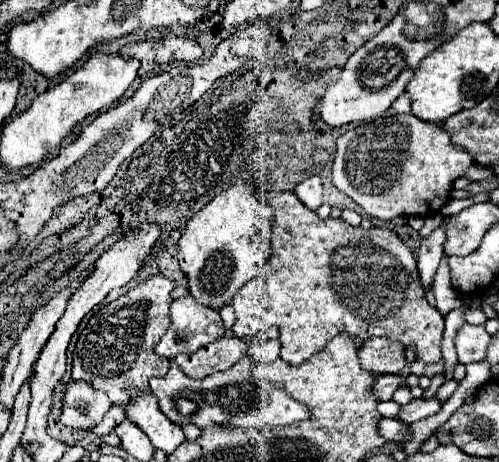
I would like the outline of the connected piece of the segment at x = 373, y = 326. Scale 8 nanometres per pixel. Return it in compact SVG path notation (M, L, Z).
M265 192L261 198L275 212L271 258L263 266L261 276L247 282L231 302L237 316L233 324L233 332L237 336L255 336L255 332L259 330L279 326L281 358L289 364L303 364L305 360L313 358L327 346L333 336L341 332L357 334L363 340L373 336L385 336L393 342L401 342L407 348L415 344L417 358L427 364L443 360L443 316L425 300L415 258L395 232L387 228L353 228L341 218L321 220L313 210L301 204L293 192Z

